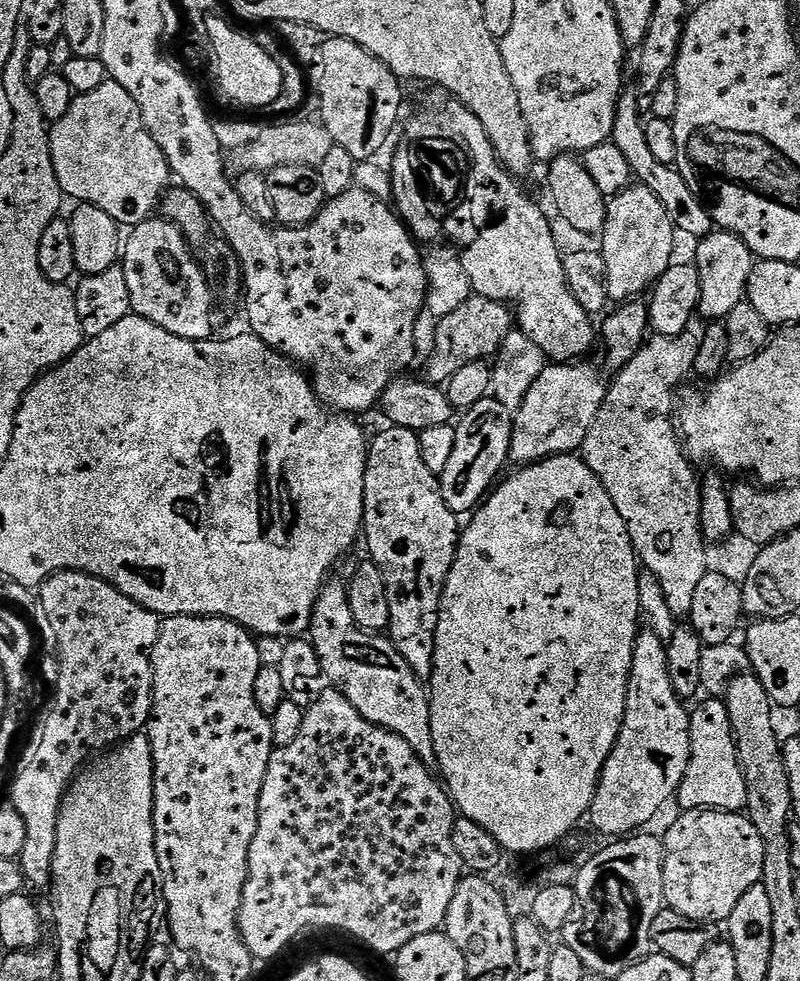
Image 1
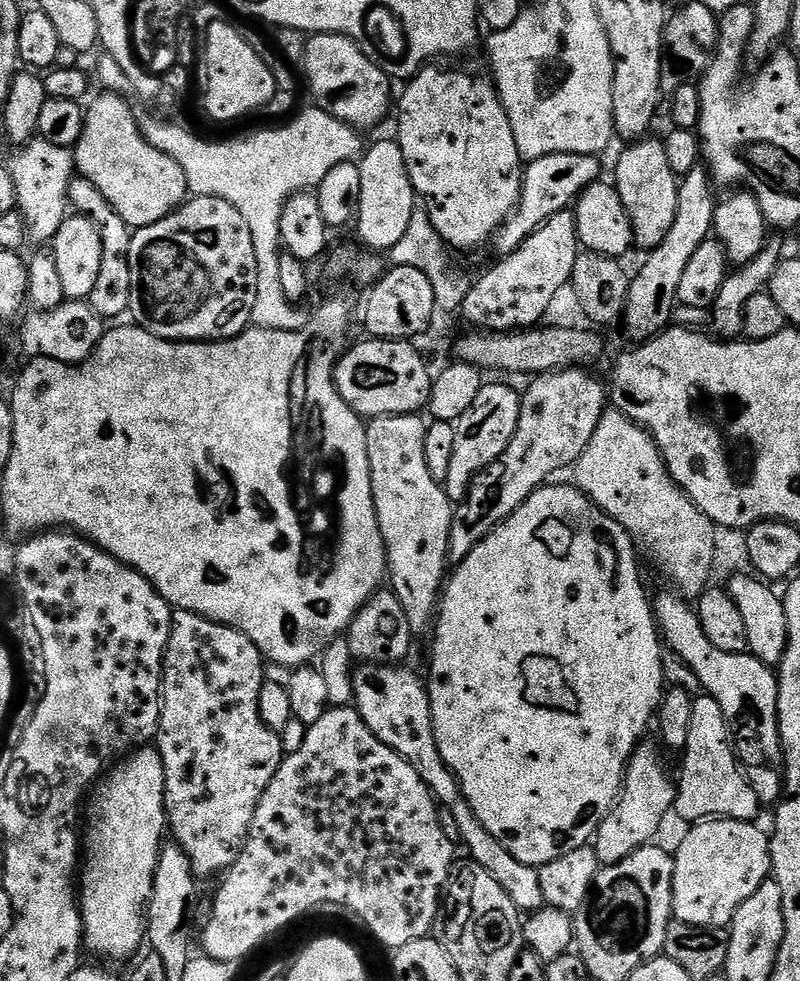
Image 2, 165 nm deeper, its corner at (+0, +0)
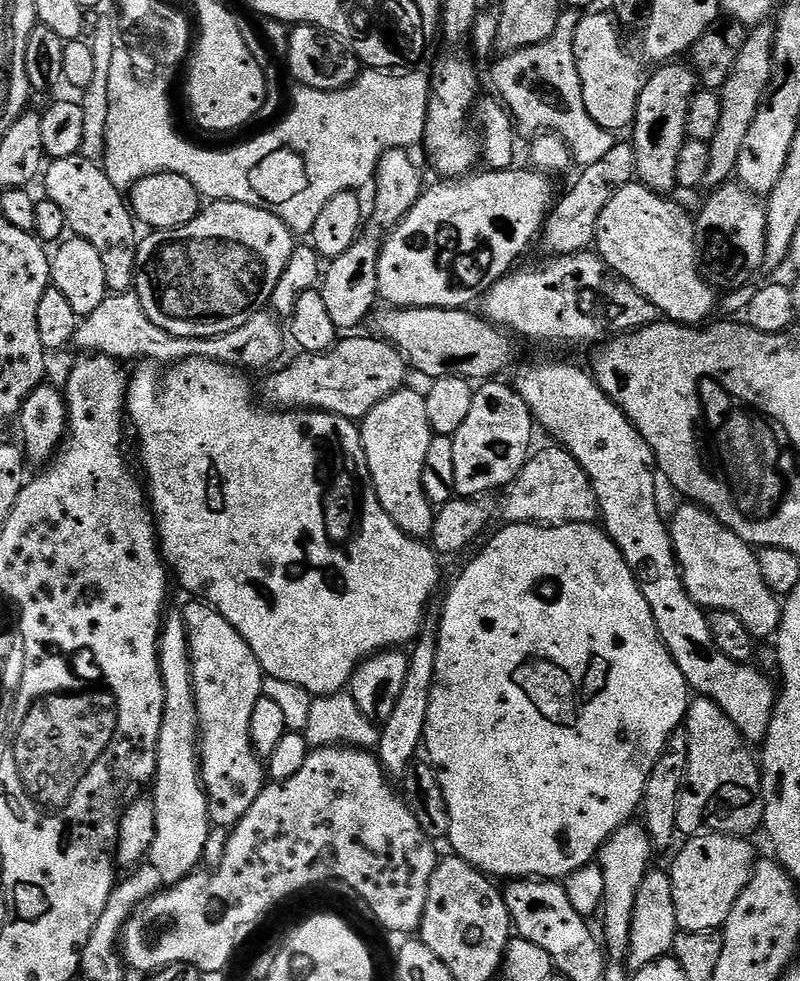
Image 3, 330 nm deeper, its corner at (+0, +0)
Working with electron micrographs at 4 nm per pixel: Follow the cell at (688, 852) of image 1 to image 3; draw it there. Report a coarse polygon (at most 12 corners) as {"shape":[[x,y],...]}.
{"shape":[[738,836],[691,837],[670,867],[680,932],[723,929],[754,871]]}

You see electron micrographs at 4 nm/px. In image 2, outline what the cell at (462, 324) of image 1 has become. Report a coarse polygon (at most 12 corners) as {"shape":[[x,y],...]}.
{"shape":[[554,214],[473,283],[459,311],[485,334],[531,330],[582,251]]}

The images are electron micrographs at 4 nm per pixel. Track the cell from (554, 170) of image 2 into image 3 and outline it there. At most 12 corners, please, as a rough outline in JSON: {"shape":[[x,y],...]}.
{"shape":[[547,175],[425,187],[387,233],[378,296],[467,309],[554,207]]}

